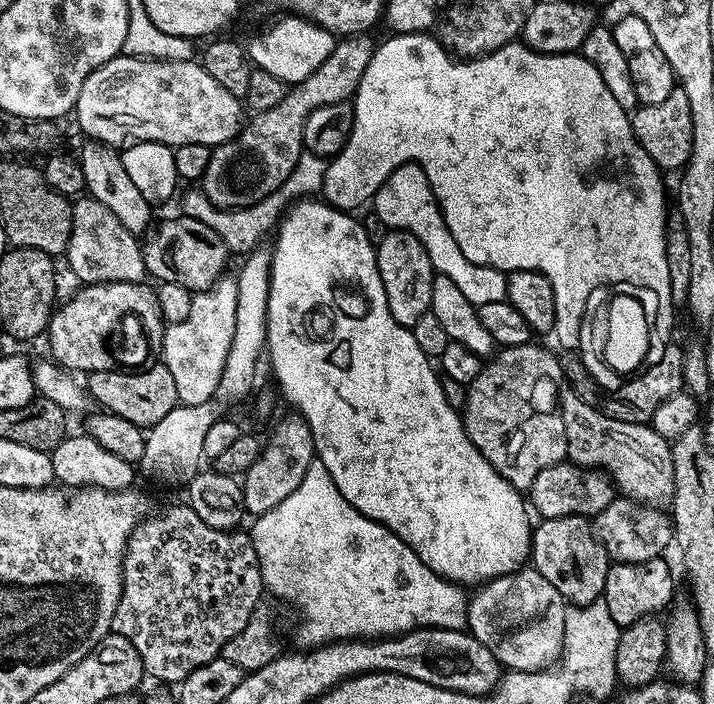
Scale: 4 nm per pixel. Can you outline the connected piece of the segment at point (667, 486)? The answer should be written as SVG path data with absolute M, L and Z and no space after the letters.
M568 390L559 397L559 409L565 420L567 459L583 468L595 468L607 474L621 497L645 506L660 506L674 490L672 445L648 424L631 424L602 414L599 407L587 404Z

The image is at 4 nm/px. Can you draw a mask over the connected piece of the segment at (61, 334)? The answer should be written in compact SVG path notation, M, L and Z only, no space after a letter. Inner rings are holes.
M110 282L109 284L85 284L79 289L73 300L62 303L52 314L46 339L52 347L51 359L61 366L76 370L79 364L88 365L93 372L107 372L116 360L116 348L112 339L120 328L120 320L127 316L136 319L137 332L128 332L124 340L128 344L136 344L145 340L156 350L164 347L164 330L166 321L162 310L158 306L156 288L151 283L141 282ZM69 364L69 365L68 365Z

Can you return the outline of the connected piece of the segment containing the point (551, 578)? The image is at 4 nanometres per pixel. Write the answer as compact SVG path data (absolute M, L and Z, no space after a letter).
M584 516L539 521L533 529L530 562L536 572L575 607L593 604L603 597L606 574L612 565L607 550L595 536L591 521Z

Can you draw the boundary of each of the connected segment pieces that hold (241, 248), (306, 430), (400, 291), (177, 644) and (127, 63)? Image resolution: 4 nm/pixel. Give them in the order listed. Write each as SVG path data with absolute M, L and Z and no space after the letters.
M305 150L301 152L296 167L290 174L290 178L286 178L282 187L274 190L269 196L262 198L257 204L252 204L249 208L216 208L205 198L203 191L196 190L196 192L185 194L183 215L210 226L210 230L214 230L214 234L218 234L218 238L222 238L229 253L249 254L261 245L263 240L260 239L268 231L271 233L277 227L278 221L291 205L298 200L315 197L323 189L326 170L328 169L325 157L315 156L312 152Z
M299 414L284 416L276 424L272 437L267 437L260 460L250 466L250 470L242 477L244 490L244 511L253 517L266 514L266 510L274 510L278 502L290 498L298 486L302 486L302 478L306 478L306 470L310 470L310 462L317 459L316 443L312 437L310 426Z
M388 230L381 244L374 248L374 266L380 275L380 287L386 294L388 315L404 329L412 329L418 318L422 318L422 314L426 314L432 307L430 294L434 273L430 254L426 254L422 242L418 242L414 234Z
M180 502L177 508L170 509L165 516L152 514L141 519L140 523L136 525L136 529L132 531L132 537L129 538L124 551L124 585L118 602L118 610L112 619L112 632L126 638L130 642L130 646L134 646L134 650L138 650L144 663L145 673L149 677L153 676L156 680L165 680L166 683L176 686L194 670L198 670L198 666L206 666L206 662L217 659L223 653L226 642L230 642L230 638L242 634L246 622L250 622L250 614L254 614L256 605L261 603L260 592L264 591L264 579L260 573L260 563L252 545L251 535L244 530L231 532L214 530L214 526L206 526L206 522L202 522L202 518L198 518L198 514L194 514L194 510L188 507L187 503Z
M121 54L94 70L82 82L74 117L80 123L87 139L92 142L124 146L129 142L149 140L171 146L202 144L215 146L233 140L246 123L245 105L223 86L218 86L210 74L206 74L203 63L191 60L165 60L163 58L141 58Z

